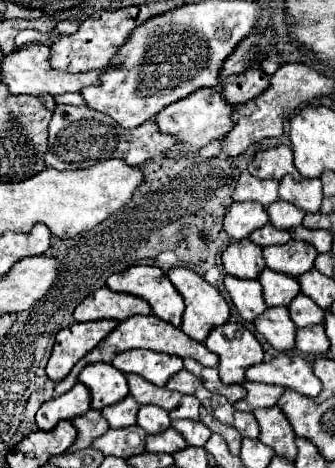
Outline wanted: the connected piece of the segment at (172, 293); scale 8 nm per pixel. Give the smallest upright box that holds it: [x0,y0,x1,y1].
[107,266,183,326]

